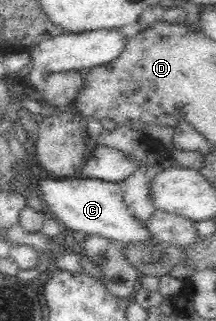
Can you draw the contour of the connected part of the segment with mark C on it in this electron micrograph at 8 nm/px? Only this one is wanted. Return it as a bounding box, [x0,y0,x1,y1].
[38,176,155,243]

